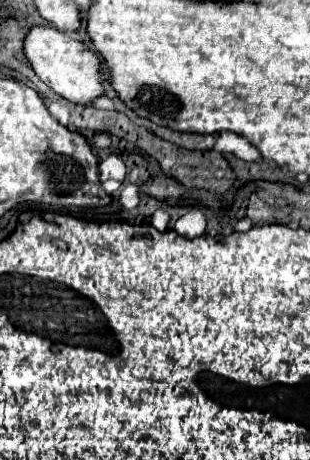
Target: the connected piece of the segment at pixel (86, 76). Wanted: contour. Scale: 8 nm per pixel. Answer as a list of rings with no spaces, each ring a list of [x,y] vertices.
[[[34,25],[24,37],[24,55],[30,61],[34,73],[58,95],[74,103],[88,103],[102,95],[100,87],[100,59],[84,43],[76,41],[72,35],[58,31],[50,25]]]

